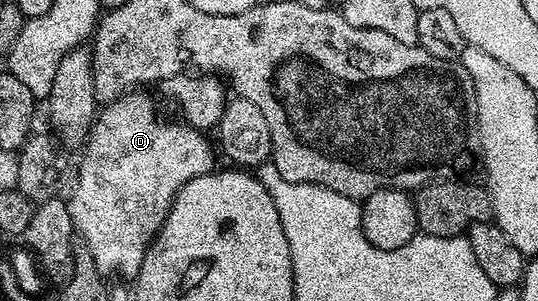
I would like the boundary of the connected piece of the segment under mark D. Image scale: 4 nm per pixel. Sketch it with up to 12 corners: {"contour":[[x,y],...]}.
{"contour":[[133,90],[97,115],[67,201],[101,274],[135,278],[199,128]]}

